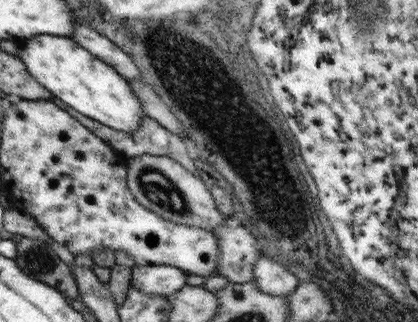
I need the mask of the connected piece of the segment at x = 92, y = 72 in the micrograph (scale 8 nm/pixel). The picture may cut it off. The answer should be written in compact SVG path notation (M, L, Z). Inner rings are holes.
M37 35L17 43L19 57L37 82L55 96L99 124L125 133L133 133L145 114L138 96L128 81L111 65L95 57L75 41L63 36Z

